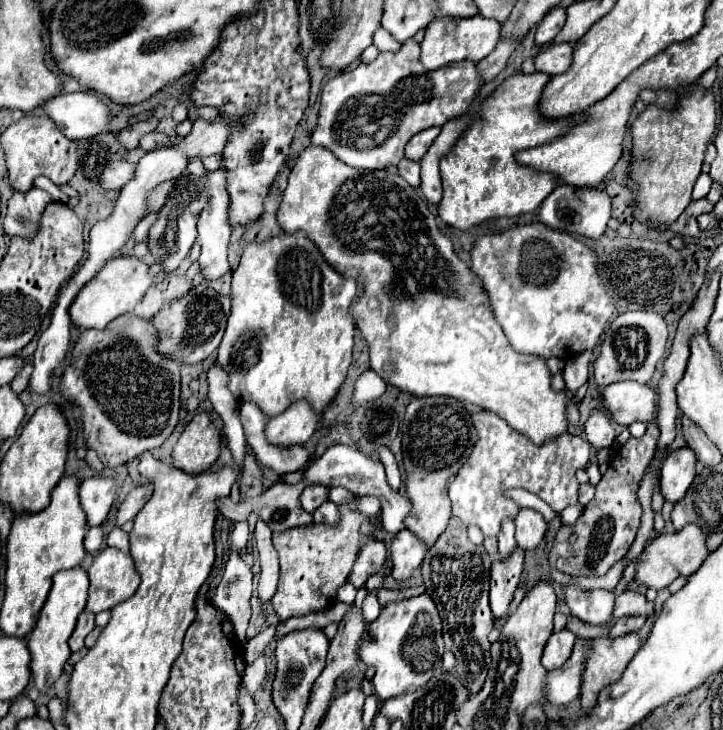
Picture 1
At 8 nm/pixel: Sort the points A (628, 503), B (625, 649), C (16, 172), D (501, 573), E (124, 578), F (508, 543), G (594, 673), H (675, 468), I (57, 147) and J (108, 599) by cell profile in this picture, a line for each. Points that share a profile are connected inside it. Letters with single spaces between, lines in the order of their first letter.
A
B G
C I
D
E J
F
H

